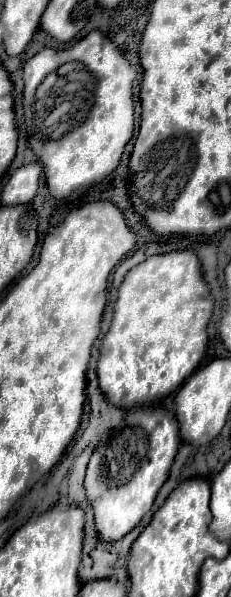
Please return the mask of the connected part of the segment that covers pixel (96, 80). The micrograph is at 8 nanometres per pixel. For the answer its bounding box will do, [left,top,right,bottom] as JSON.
[23,31,135,199]

